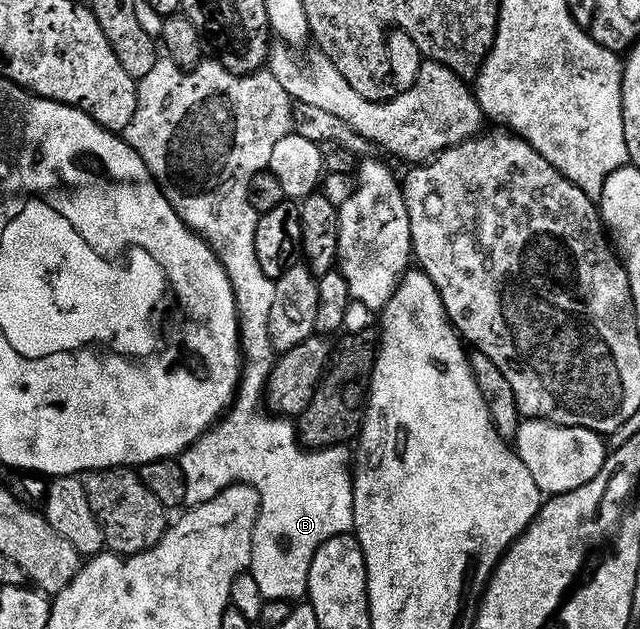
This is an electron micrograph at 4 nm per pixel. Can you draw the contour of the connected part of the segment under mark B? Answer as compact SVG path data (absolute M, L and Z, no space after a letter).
M163 57L160 58L157 65L153 65L153 70L149 72L149 77L138 80L137 86L139 88L139 108L137 109L137 113L133 113L133 121L129 121L125 132L127 144L141 157L141 161L145 161L151 178L158 183L159 188L165 193L169 205L173 205L173 209L179 214L181 221L186 227L191 228L196 235L203 236L208 245L214 249L215 256L221 261L229 277L229 281L233 285L233 293L235 294L235 300L239 309L239 342L243 349L243 377L239 380L239 394L236 395L235 402L231 404L231 409L227 412L226 416L220 419L211 430L206 431L181 456L183 472L185 473L185 485L187 486L185 489L185 504L188 508L200 507L203 503L213 501L221 492L229 489L235 483L247 483L251 487L255 487L259 494L259 520L255 526L253 557L251 558L249 572L256 579L257 586L261 589L265 600L286 599L288 601L299 601L307 594L309 569L311 568L311 562L317 553L317 549L321 549L321 545L325 545L325 541L329 541L333 537L350 535L354 532L355 480L353 478L353 455L352 452L351 455L347 452L348 448L346 446L304 449L299 441L296 424L290 418L270 417L271 419L263 419L267 382L273 373L277 358L277 352L273 345L273 337L269 337L269 316L273 313L273 300L277 297L277 289L275 288L276 280L270 279L265 273L265 269L261 269L261 261L257 261L255 234L257 233L257 225L259 224L259 214L253 209L253 205L249 205L249 181L253 181L253 177L257 177L257 173L270 168L273 149L277 146L277 141L283 140L286 135L294 132L295 103L291 95L285 93L285 89L281 89L281 81L277 81L277 77L273 77L270 73L235 75L229 69L225 69L222 62L219 61L215 61L215 63L204 61L194 69L184 69L178 67L176 63L172 63L170 59Z

